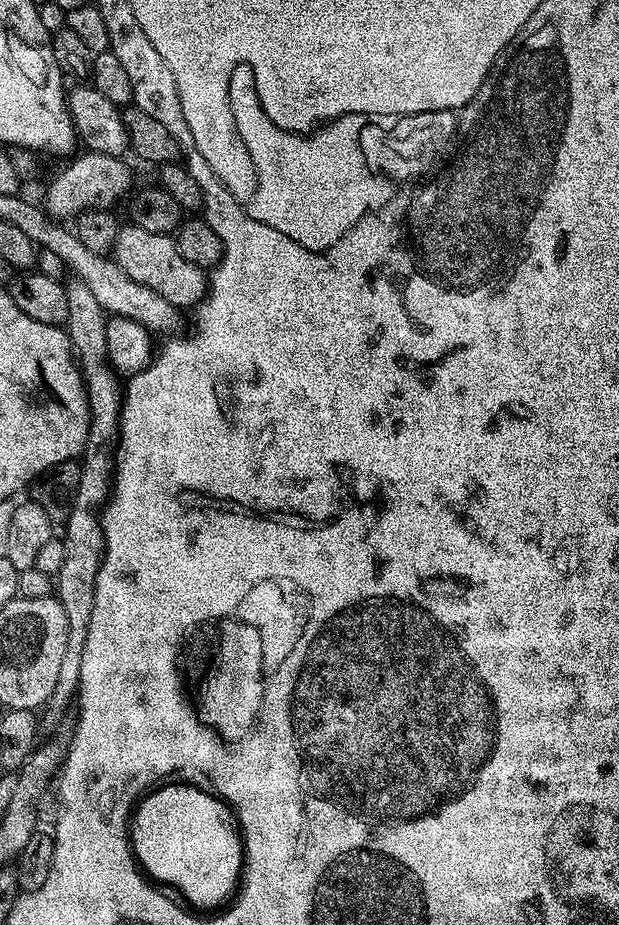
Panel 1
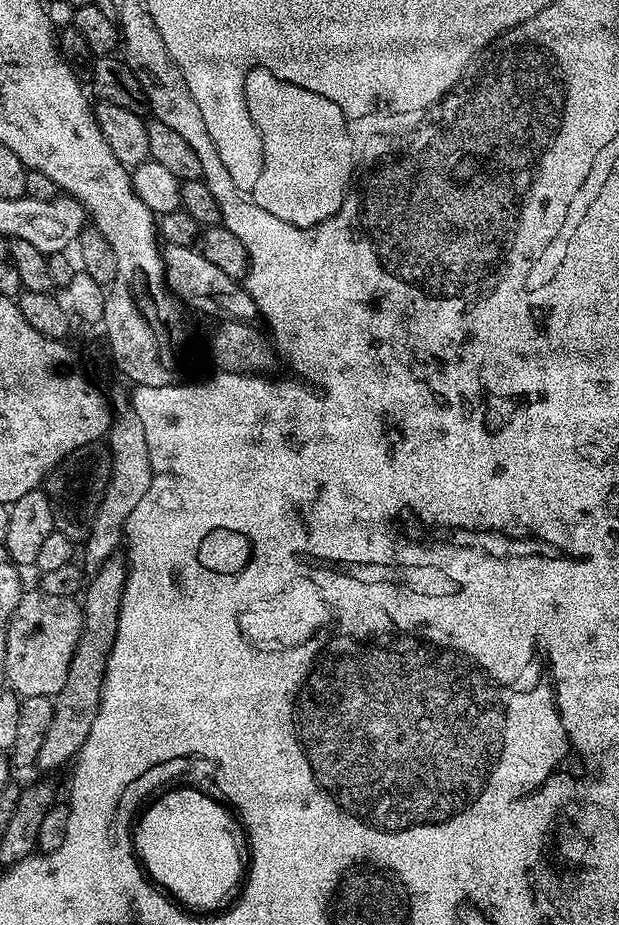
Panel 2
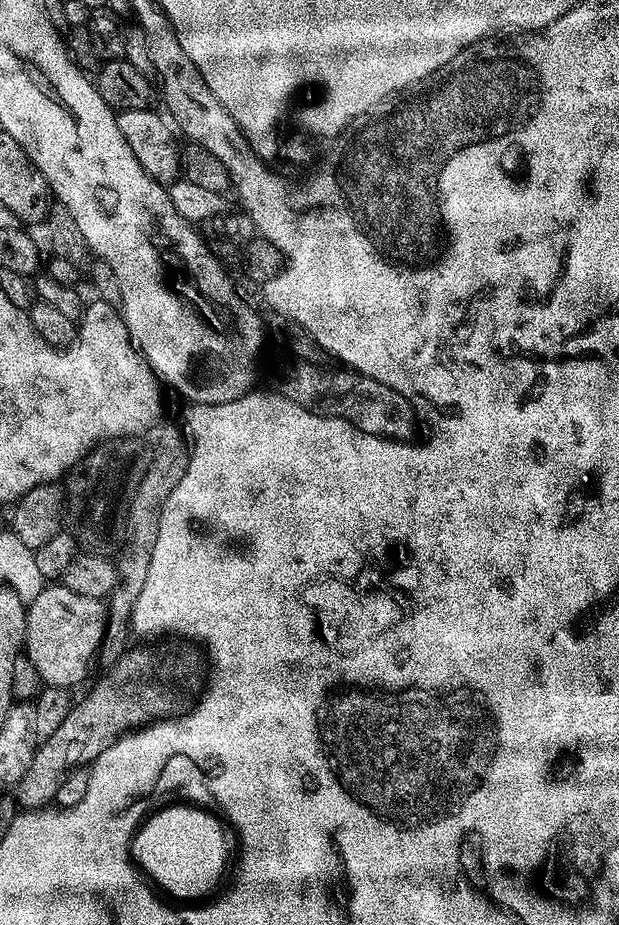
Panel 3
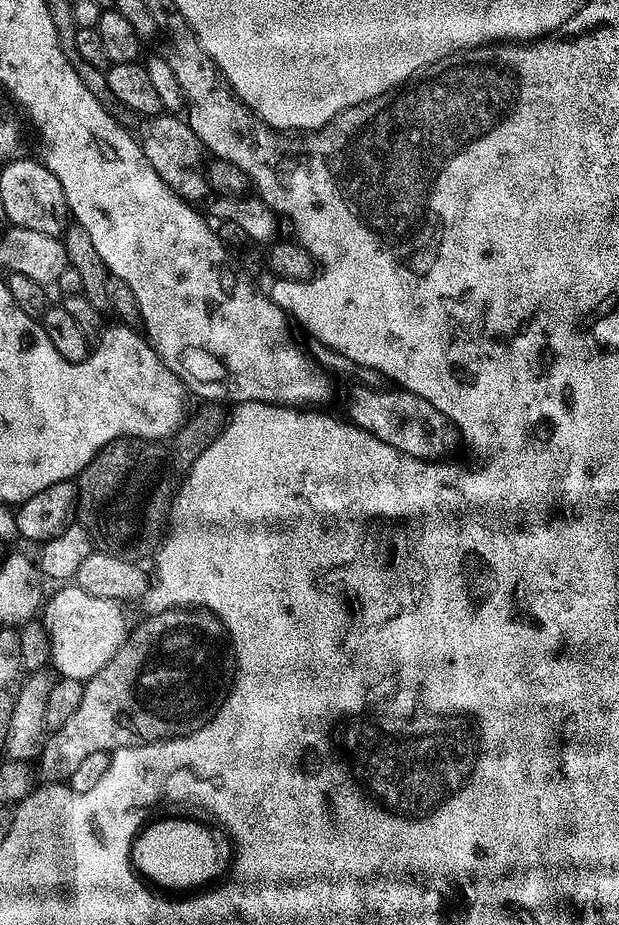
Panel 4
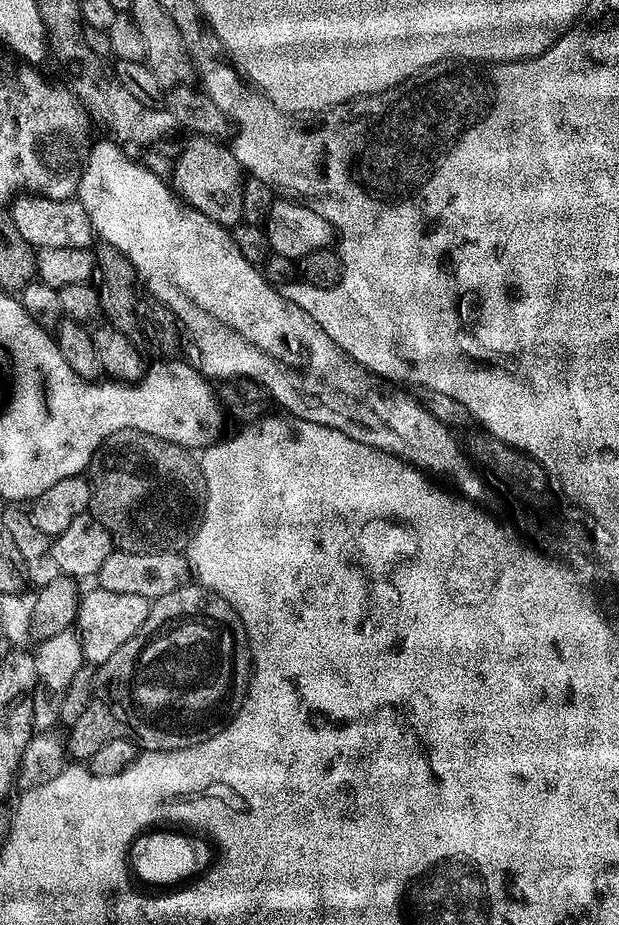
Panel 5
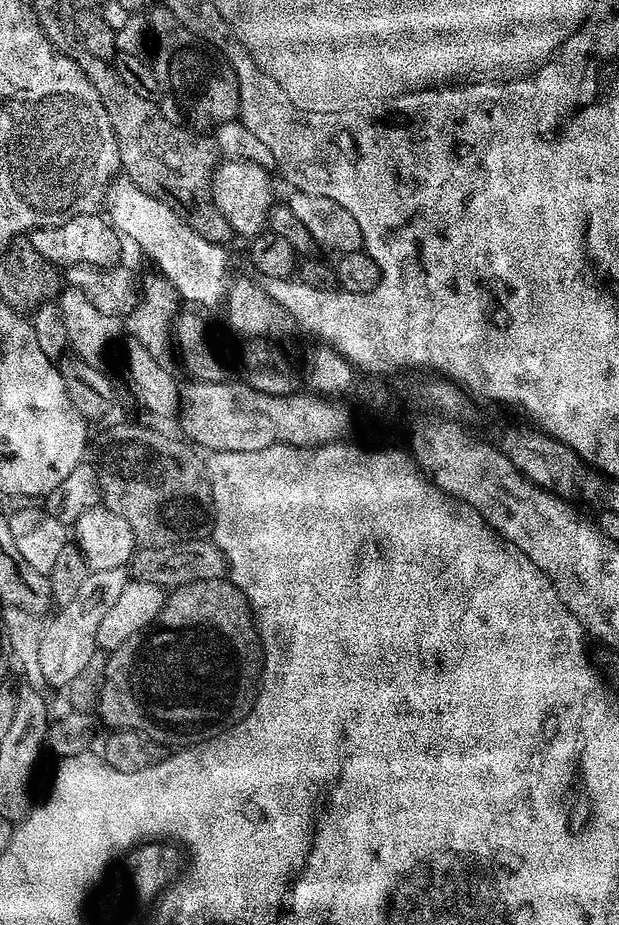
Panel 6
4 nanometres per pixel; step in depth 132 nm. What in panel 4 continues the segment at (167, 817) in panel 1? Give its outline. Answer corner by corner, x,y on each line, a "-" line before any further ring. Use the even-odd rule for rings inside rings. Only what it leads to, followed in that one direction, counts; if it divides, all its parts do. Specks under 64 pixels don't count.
160,820
157,824
151,824
140,829
130,849
132,867
145,881
151,882
157,889
196,890
217,879
215,876
220,872
220,844
206,825
196,820

